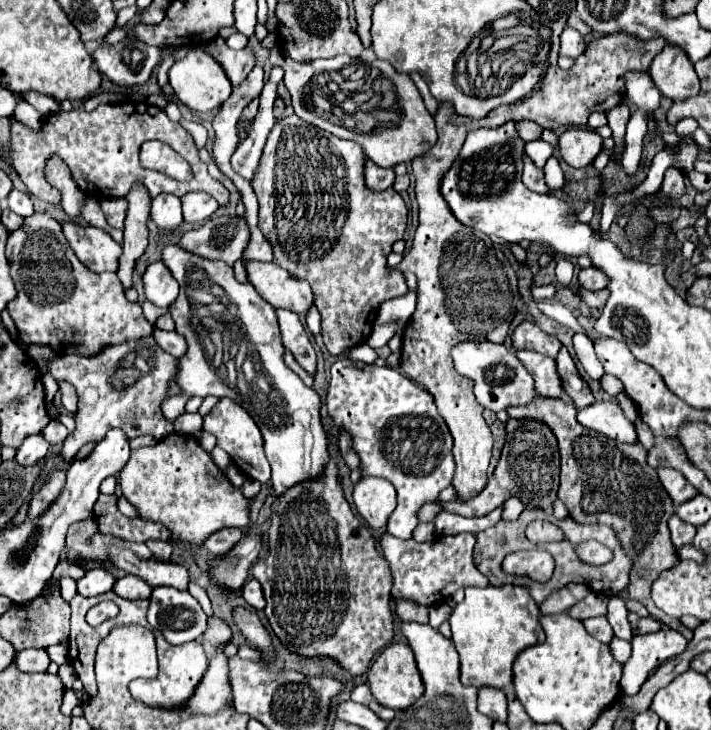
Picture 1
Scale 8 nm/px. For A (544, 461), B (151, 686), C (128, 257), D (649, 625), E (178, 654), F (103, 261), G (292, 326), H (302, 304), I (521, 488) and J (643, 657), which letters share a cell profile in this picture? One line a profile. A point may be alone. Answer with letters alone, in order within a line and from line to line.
A I
B E
C
D
F
G
H
J

